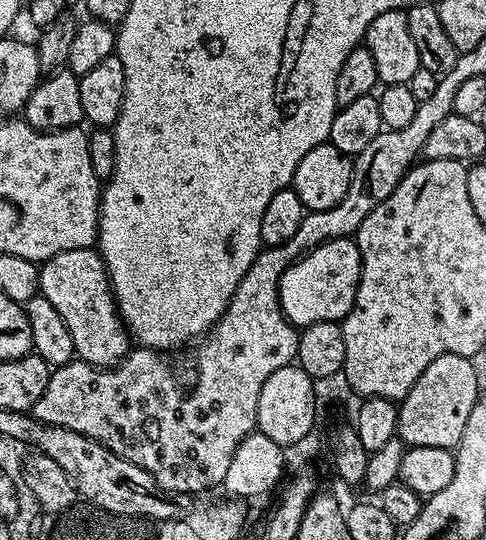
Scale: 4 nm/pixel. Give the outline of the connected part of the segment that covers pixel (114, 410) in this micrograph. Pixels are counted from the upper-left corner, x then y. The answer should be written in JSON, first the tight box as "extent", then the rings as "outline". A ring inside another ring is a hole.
{"extent":[30,74,459,496],"outline":[[[454,74],[442,76],[433,97],[419,103],[417,113],[413,113],[405,129],[380,131],[373,141],[369,141],[366,149],[361,149],[361,153],[354,156],[349,189],[345,197],[333,205],[333,209],[307,211],[301,225],[297,225],[297,233],[293,233],[289,241],[279,247],[264,246],[260,250],[253,265],[249,265],[249,273],[241,277],[223,316],[190,350],[183,353],[188,355],[170,359],[170,354],[139,345],[128,350],[127,356],[113,367],[94,367],[76,357],[52,370],[49,385],[45,385],[41,401],[31,407],[30,414],[43,423],[73,429],[95,439],[113,453],[125,457],[125,461],[141,465],[141,469],[155,478],[159,488],[172,496],[199,495],[202,491],[213,490],[215,486],[218,488],[229,473],[229,465],[241,441],[245,441],[245,437],[256,430],[257,401],[261,401],[261,388],[265,381],[269,381],[277,369],[292,366],[299,353],[299,331],[283,316],[279,300],[279,282],[285,269],[314,247],[328,243],[330,239],[346,239],[358,232],[361,221],[365,221],[365,217],[369,217],[369,213],[373,213],[381,201],[388,199],[407,172],[416,166],[423,154],[425,141],[429,141],[429,133],[443,118],[452,114],[453,97],[457,97],[458,84],[459,79]]]}

